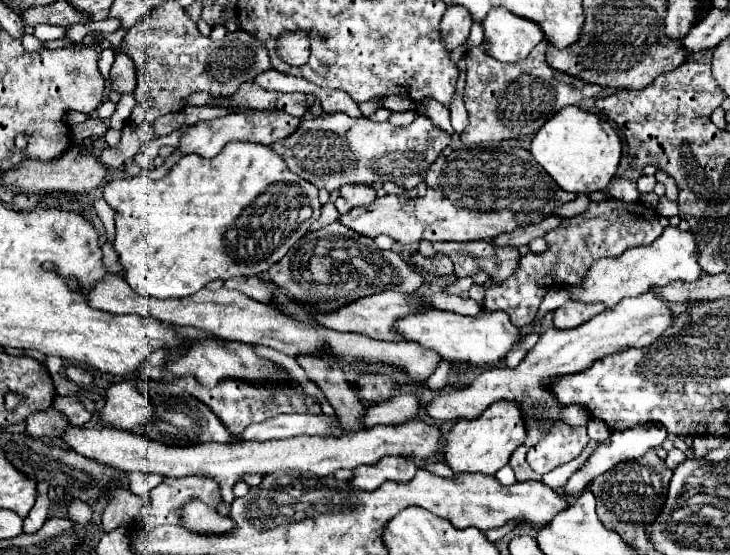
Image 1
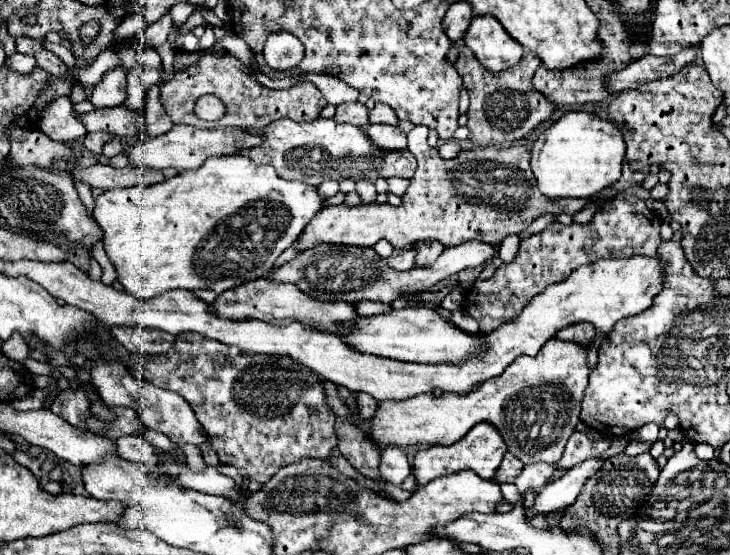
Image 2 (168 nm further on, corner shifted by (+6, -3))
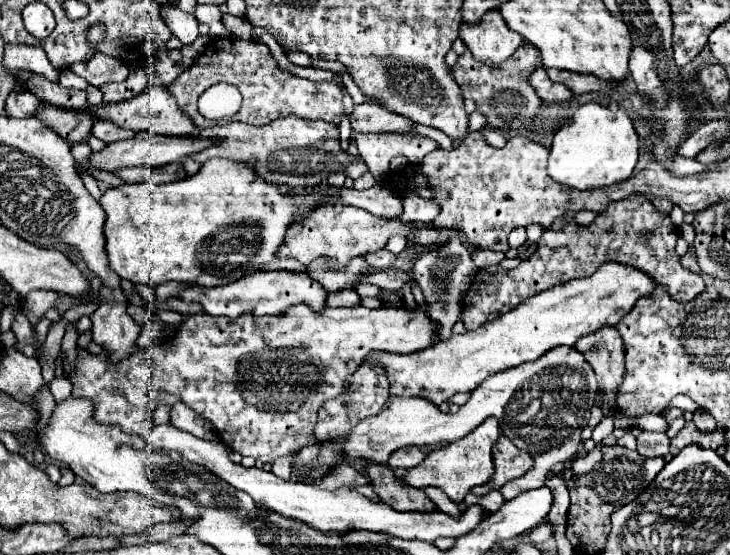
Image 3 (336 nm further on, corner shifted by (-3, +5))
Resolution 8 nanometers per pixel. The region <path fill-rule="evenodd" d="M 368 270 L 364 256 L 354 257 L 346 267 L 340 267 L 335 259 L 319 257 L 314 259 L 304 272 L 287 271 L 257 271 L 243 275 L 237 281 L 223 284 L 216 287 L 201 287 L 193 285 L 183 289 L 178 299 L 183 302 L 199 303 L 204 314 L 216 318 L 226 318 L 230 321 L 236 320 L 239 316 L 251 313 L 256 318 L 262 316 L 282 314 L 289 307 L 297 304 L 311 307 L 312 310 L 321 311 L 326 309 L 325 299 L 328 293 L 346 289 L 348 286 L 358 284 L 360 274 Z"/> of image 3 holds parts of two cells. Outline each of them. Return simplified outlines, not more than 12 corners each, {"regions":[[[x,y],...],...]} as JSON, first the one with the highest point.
{"regions":[[[364,256],[346,267],[335,259],[319,257],[304,273],[326,293],[358,284],[367,270]],[[257,271],[176,298],[232,321],[325,310],[327,294],[304,272]]]}

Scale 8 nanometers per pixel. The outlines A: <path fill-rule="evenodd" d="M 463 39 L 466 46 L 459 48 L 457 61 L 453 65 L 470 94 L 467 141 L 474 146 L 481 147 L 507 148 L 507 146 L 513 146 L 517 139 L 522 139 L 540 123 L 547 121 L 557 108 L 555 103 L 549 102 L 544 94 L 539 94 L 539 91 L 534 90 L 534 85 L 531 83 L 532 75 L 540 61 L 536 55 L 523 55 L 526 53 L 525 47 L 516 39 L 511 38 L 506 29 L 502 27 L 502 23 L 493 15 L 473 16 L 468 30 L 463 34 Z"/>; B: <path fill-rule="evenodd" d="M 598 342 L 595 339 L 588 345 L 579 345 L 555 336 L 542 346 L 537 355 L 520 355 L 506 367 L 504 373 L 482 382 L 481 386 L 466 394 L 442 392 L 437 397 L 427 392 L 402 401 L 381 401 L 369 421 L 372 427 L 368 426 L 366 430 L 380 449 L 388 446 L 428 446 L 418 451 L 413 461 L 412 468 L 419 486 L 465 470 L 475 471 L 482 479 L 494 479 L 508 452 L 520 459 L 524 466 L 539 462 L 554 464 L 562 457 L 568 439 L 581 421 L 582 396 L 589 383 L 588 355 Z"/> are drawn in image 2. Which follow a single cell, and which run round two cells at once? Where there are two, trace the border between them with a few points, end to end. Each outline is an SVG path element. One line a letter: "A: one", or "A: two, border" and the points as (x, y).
A: two, border (466, 45), (473, 56), (492, 73), (513, 66), (523, 55)
B: two, border (428, 446), (431, 444), (455, 442), (477, 422), (487, 420), (498, 431), (509, 451)

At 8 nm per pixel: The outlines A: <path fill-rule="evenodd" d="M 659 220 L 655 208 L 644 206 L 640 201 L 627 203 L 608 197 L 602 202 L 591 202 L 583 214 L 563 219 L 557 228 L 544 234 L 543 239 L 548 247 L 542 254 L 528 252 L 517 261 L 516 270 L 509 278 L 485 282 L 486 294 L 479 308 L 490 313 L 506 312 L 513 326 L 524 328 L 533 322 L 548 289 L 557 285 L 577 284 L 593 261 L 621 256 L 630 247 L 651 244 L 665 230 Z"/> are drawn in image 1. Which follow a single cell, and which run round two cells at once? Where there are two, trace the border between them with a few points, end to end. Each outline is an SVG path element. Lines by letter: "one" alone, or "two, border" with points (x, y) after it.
A: one

